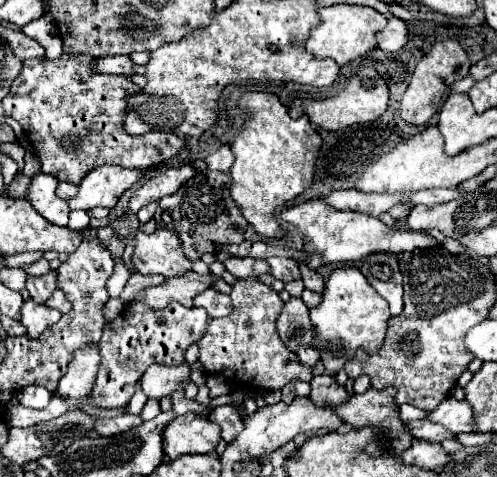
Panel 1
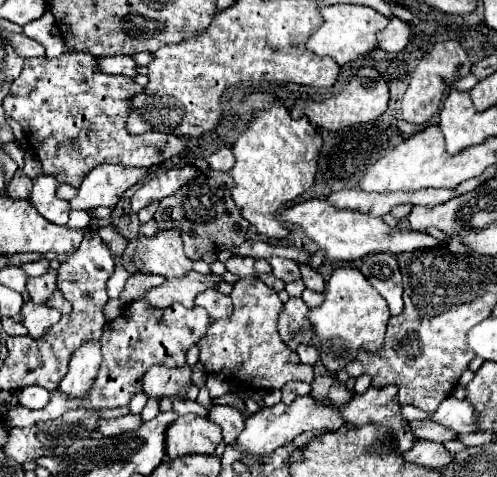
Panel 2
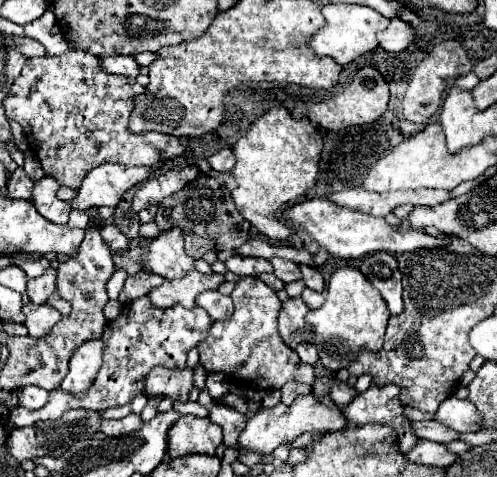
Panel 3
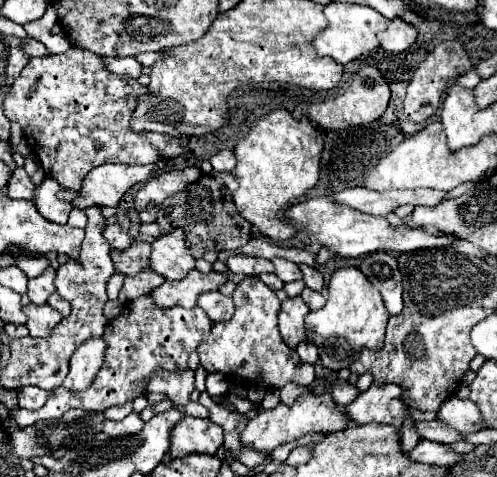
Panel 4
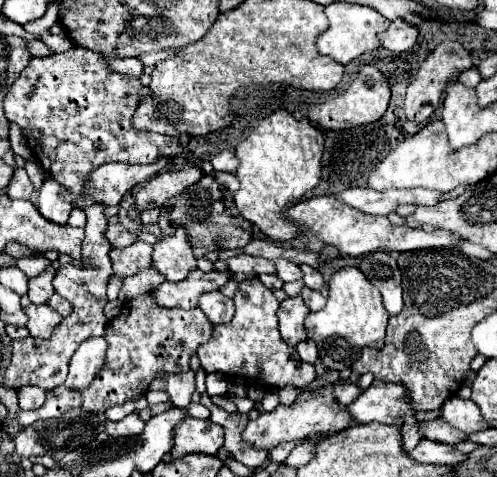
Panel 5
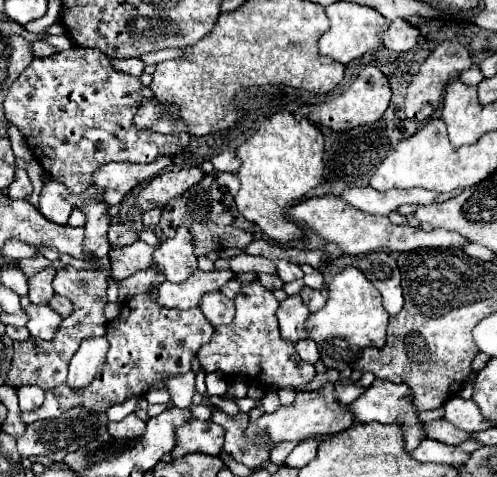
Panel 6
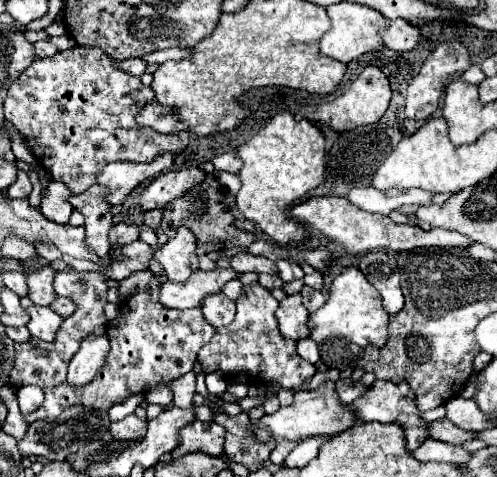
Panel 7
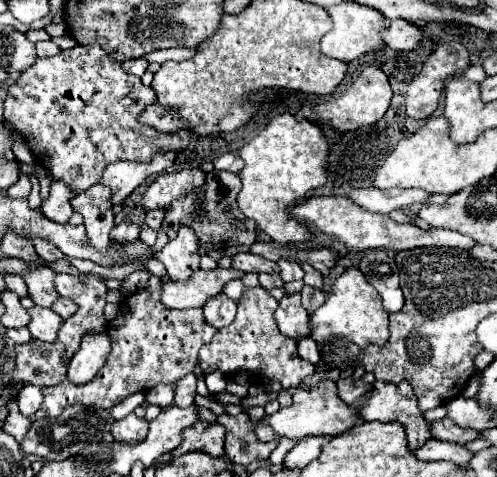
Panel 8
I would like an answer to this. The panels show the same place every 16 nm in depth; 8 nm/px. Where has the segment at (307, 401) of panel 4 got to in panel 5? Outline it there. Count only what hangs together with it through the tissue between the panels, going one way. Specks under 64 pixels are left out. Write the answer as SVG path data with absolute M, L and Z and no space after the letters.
M326 386L320 394L318 392L304 392L300 394L292 406L280 404L272 412L262 412L256 420L250 420L246 430L242 432L242 440L252 444L258 450L272 450L282 442L290 440L300 440L304 436L314 436L314 434L334 434L340 430L346 430L350 426L352 418L348 418L346 408L336 404L332 396L332 388Z

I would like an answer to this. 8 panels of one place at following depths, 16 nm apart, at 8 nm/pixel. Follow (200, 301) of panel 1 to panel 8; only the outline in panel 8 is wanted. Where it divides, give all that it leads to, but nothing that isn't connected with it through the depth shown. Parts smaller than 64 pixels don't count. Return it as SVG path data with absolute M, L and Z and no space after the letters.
M216 294L216 296L206 300L202 310L204 310L208 324L212 324L214 328L222 328L222 326L228 326L234 320L236 302L230 300L226 294Z

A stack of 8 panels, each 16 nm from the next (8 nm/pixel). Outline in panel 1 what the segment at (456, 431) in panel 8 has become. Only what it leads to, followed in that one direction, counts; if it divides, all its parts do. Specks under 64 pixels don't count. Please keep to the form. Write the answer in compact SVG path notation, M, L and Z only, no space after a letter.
M412 420L412 422L408 422L408 430L410 430L410 434L414 438L426 440L426 442L442 442L442 440L454 436L452 432L444 430L438 424L432 424L428 420Z

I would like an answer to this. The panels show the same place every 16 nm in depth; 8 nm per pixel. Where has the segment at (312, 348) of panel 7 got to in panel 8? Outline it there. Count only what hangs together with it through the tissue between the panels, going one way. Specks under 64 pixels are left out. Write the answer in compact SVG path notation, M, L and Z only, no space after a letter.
M304 338L298 342L298 354L300 354L300 358L304 358L312 364L316 364L320 360L320 352L318 352L316 344L312 342L312 338Z

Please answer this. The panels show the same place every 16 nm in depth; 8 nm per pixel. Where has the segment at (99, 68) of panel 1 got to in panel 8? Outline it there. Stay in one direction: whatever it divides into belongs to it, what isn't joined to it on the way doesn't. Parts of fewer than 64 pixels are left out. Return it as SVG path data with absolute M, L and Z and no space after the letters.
M132 58L132 60L126 60L126 62L120 62L122 70L128 70L130 74L136 74L136 76L142 76L148 68L148 62L144 58Z

